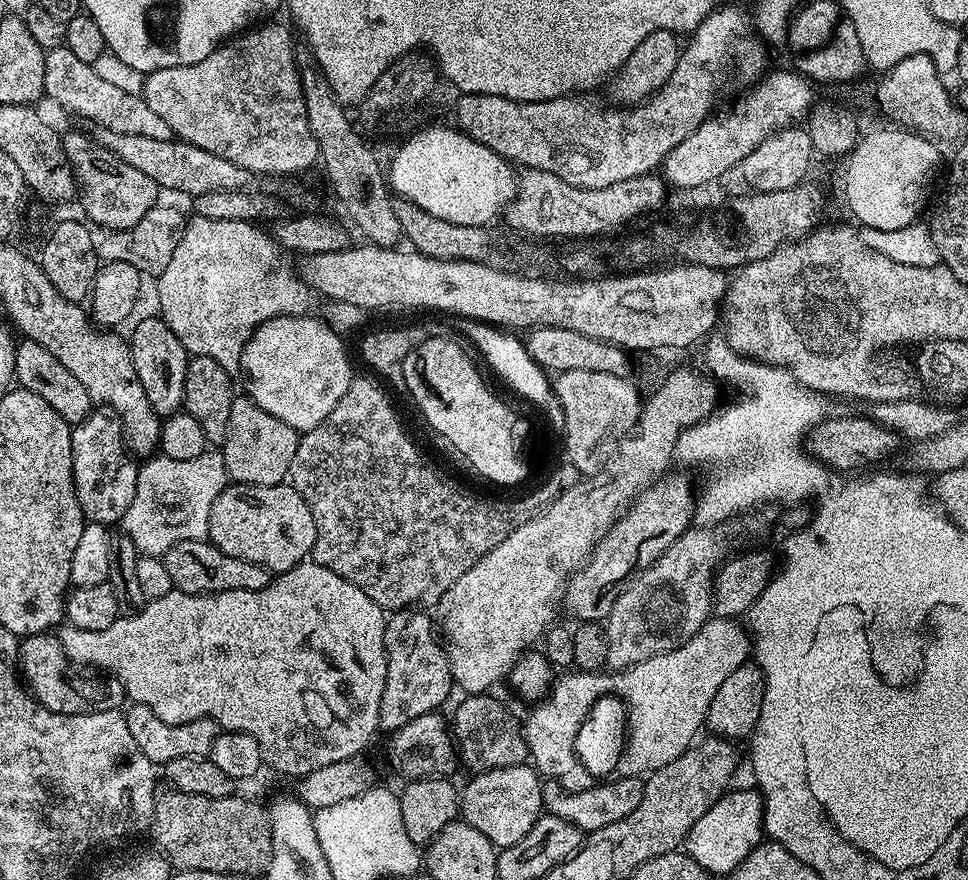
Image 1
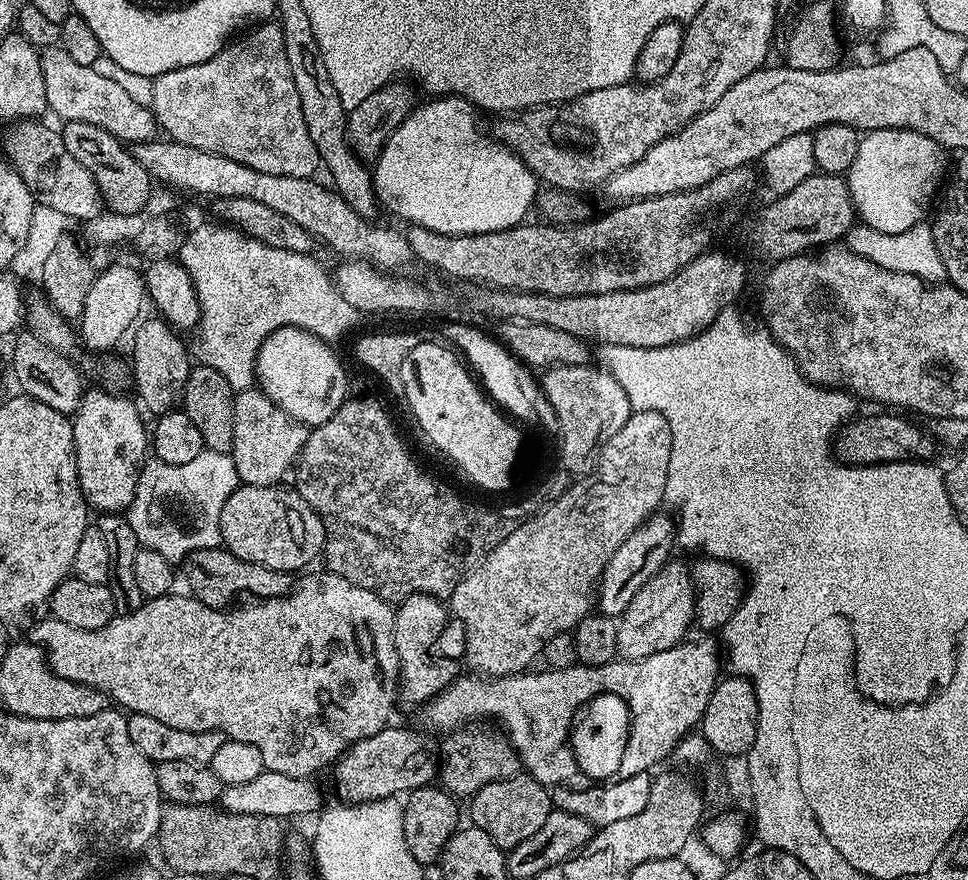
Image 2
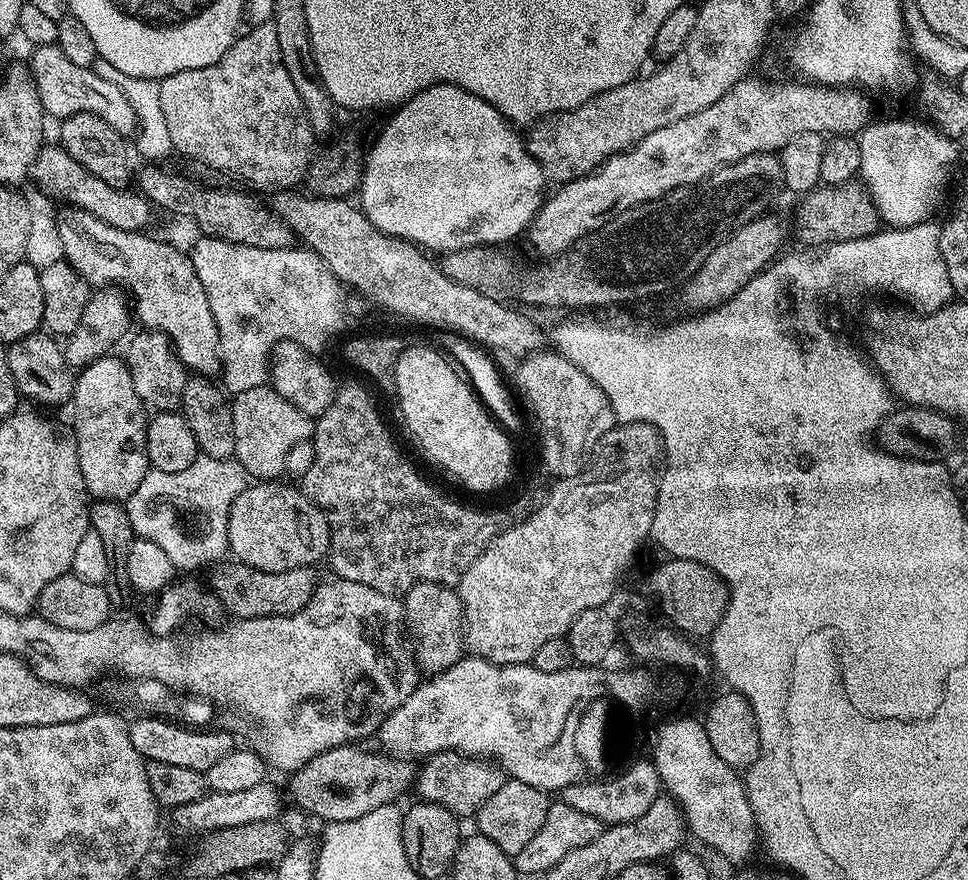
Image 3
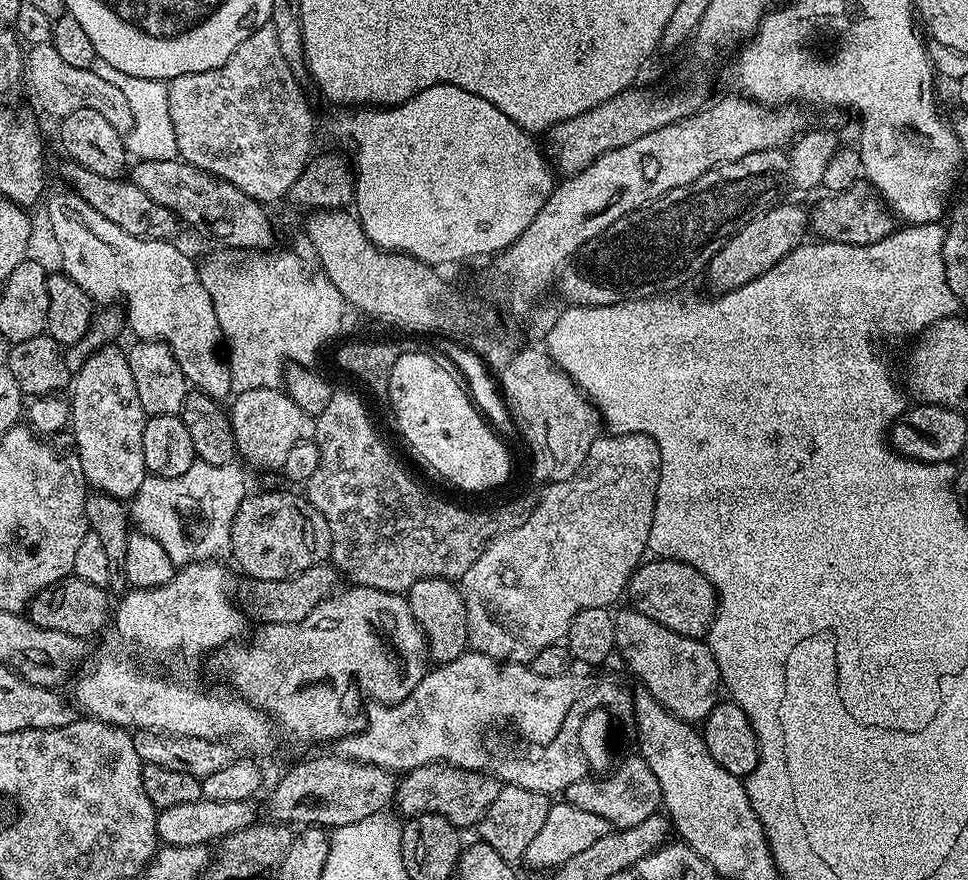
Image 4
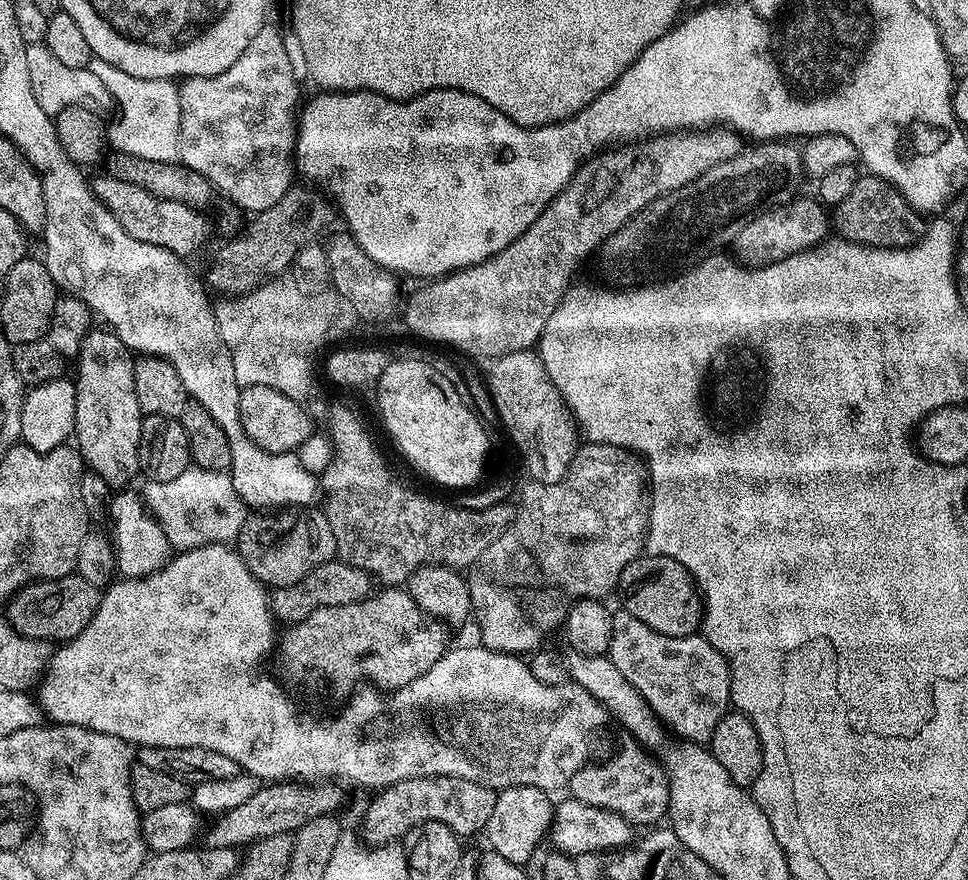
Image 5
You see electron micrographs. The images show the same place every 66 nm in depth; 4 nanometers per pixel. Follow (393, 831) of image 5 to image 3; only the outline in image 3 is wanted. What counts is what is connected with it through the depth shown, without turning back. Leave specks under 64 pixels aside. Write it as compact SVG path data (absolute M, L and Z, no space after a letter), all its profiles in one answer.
M433 752L419 765L414 781L414 792L421 801L440 804L449 808L458 818L475 817L486 798L491 798L510 778L496 762L478 756L466 756L462 752Z

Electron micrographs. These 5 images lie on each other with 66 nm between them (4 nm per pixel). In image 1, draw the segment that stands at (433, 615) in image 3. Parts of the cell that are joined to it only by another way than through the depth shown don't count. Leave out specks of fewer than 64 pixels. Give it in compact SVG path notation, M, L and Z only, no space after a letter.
M416 606L401 608L384 621L386 690L382 690L380 707L380 727L384 730L401 728L422 714L443 709L444 699L454 692L452 671L445 649L434 631L433 617L431 620L420 610Z

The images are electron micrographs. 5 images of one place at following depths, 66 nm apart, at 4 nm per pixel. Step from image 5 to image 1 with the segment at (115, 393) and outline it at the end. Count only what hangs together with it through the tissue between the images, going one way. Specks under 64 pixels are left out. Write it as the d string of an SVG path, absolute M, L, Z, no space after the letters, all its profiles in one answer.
M96 410L73 427L74 490L85 521L105 526L119 525L126 510L130 510L130 502L134 502L137 471L137 461L128 450L124 430L115 415L104 410Z

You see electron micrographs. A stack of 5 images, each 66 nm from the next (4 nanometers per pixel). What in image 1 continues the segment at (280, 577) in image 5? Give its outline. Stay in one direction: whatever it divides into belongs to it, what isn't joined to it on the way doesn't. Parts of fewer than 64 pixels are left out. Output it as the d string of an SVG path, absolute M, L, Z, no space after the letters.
M229 483L215 499L210 510L209 541L230 558L242 558L279 574L311 557L316 541L316 523L310 506L291 483L274 486L250 486Z

